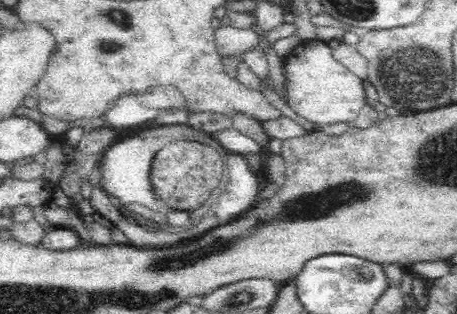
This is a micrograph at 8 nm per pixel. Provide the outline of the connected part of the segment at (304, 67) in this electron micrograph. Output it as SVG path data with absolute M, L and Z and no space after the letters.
M315 37L301 41L292 53L283 57L288 104L299 115L319 125L350 123L357 118L366 102L362 78L343 66L333 56L332 50L327 43Z

